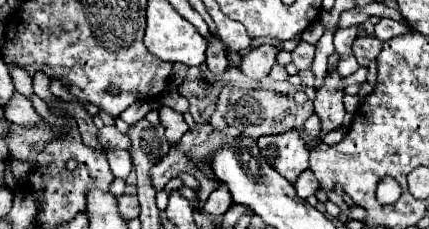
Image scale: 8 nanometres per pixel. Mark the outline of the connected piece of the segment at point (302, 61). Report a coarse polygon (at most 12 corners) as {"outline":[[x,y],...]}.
{"outline":[[302,41],[292,59],[298,71],[304,71],[314,61],[312,45]]}

